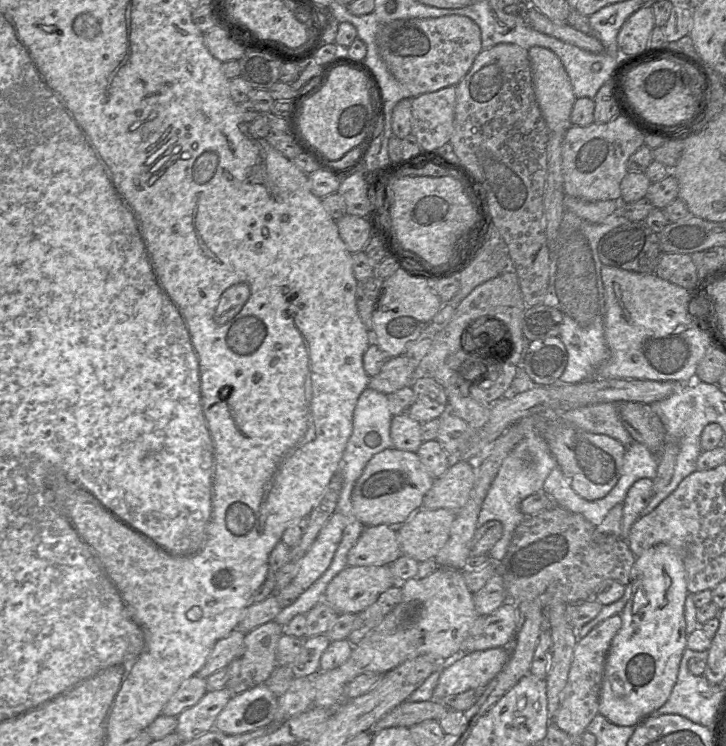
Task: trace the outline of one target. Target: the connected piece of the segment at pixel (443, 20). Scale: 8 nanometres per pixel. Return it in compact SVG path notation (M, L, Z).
M467 16L400 19L379 28L378 51L390 72L406 91L406 98L415 98L424 93L456 86L469 72L482 50L480 28Z

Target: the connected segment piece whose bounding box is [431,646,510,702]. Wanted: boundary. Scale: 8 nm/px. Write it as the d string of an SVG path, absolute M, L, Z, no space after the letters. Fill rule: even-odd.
M497 647L459 655L458 660L442 669L431 701L441 702L448 696L469 689L485 688L507 664L510 647Z

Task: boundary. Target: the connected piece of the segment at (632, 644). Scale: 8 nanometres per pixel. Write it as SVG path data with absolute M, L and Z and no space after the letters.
M657 544L644 551L631 571L632 594L620 614L622 626L614 636L605 662L599 714L617 726L637 726L668 700L676 683L683 652L687 648L685 599L688 592L683 561L669 545Z

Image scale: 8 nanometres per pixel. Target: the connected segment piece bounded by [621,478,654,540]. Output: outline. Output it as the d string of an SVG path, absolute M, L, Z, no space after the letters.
M639 479L630 487L623 502L622 539L627 540L633 524L640 518L653 495L654 480L652 479Z

